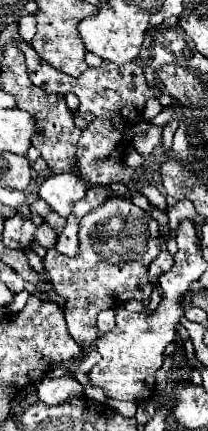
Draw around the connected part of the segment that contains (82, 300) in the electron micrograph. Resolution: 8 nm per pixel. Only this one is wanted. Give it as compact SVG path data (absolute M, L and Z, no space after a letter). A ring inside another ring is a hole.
M116 195L108 197L80 221L80 251L76 257L66 257L54 249L46 253L44 269L50 273L54 291L66 299L68 333L76 343L88 347L98 339L96 315L112 309L112 303L148 299L148 265L158 253L158 223L130 199Z

